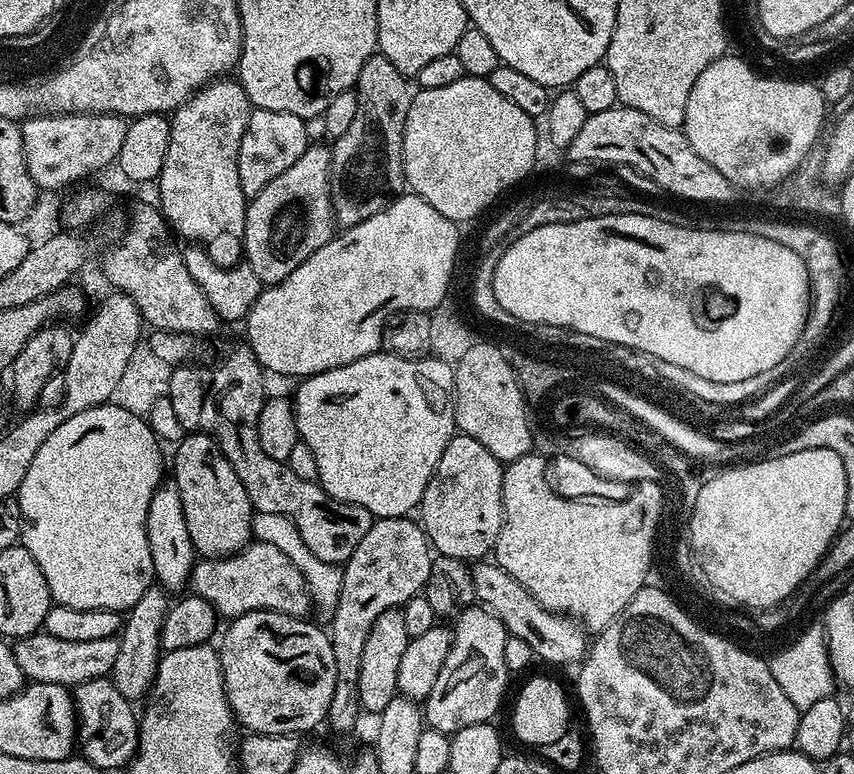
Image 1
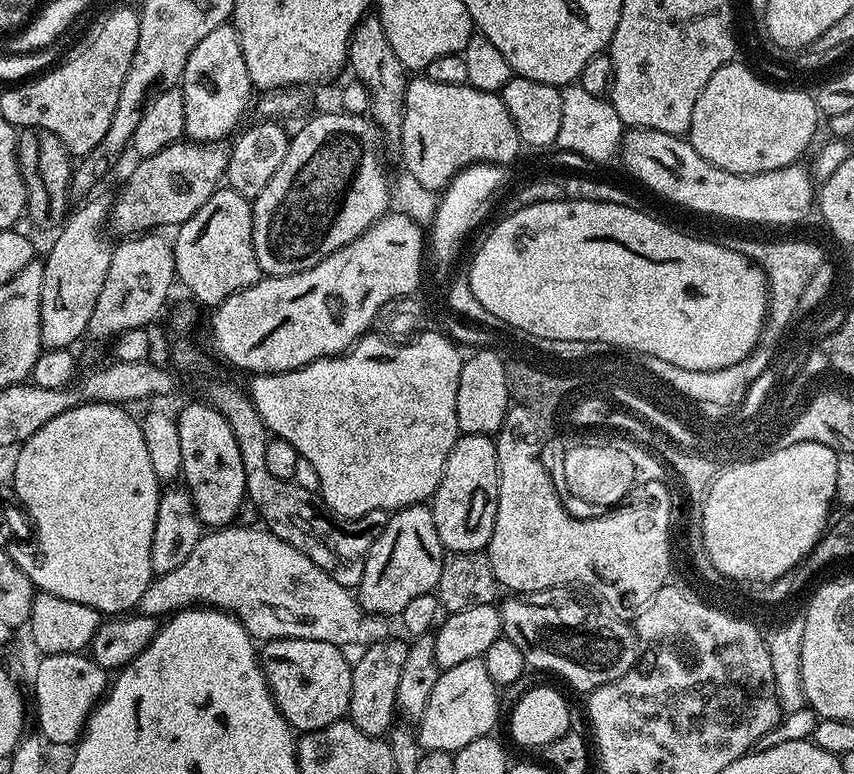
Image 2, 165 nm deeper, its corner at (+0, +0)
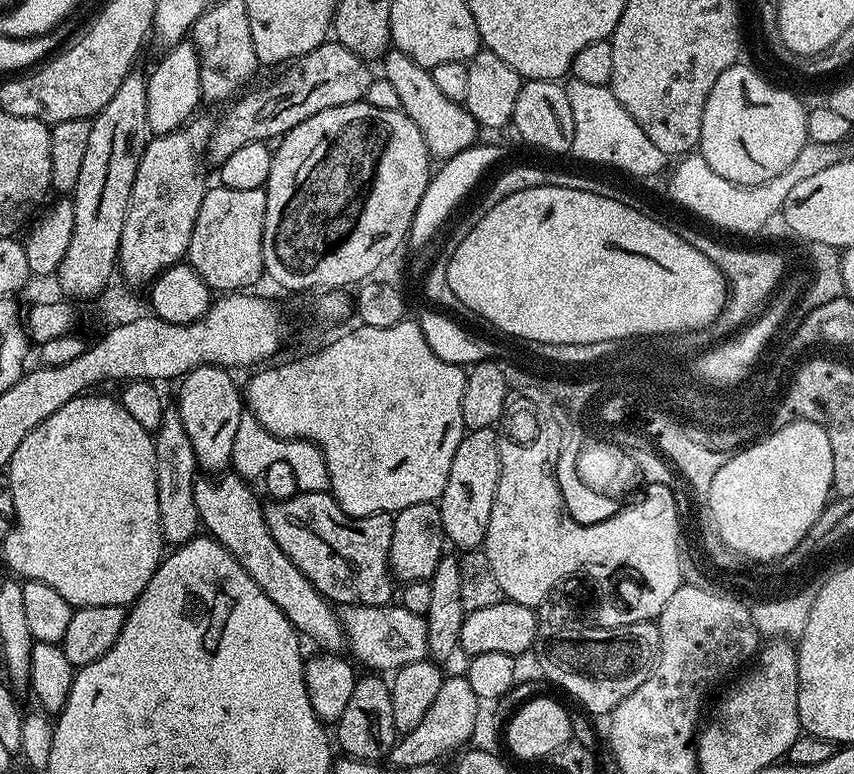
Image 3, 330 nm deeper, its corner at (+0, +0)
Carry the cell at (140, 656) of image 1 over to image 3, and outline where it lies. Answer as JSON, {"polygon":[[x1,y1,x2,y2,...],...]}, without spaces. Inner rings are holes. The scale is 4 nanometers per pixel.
{"polygon":[[165,407,162,422,157,426,155,442,155,486,158,489,159,528,165,543,170,546,185,544,200,530,200,515,194,501,194,486,197,482,198,465,194,446,182,426,179,407]]}

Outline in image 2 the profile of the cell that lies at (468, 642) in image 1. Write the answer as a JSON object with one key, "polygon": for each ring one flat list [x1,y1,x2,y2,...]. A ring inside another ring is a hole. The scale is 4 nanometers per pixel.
{"polygon":[[483,659,458,662,458,666,443,669,430,690,430,702,418,721,418,739,424,752,450,752,470,746,478,738,489,735,496,724,500,704,496,701,498,686,486,674]]}

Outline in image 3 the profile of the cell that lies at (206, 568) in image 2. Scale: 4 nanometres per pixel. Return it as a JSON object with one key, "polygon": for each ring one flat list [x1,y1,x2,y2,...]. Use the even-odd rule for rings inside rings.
{"polygon":[[383,604,382,606,358,606,347,605,339,613,340,625,344,628,344,639,347,651,352,651,362,663,365,669,376,674,394,674,401,666,410,666,419,660,429,659,428,655,428,621,418,614,410,614,403,606]]}

